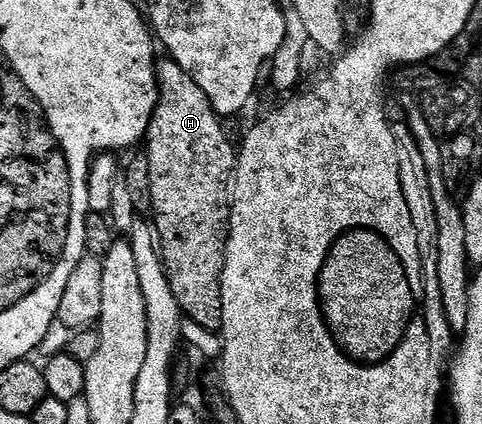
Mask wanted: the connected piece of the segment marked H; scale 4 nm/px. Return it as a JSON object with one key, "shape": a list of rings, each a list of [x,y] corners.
{"shape":[[[170,59],[160,60],[155,67],[155,78],[159,84],[159,98],[147,128],[145,152],[149,159],[150,182],[152,184],[151,213],[153,218],[155,217],[153,228],[157,234],[157,244],[163,258],[163,270],[167,272],[167,278],[173,291],[173,299],[177,299],[179,310],[183,313],[184,318],[193,323],[198,323],[200,327],[205,327],[205,331],[219,333],[223,328],[223,296],[221,295],[223,264],[227,258],[227,235],[231,232],[231,209],[227,206],[227,177],[231,177],[231,149],[227,149],[227,141],[223,141],[223,133],[219,133],[221,128],[219,114],[209,103],[205,91],[201,91],[201,87],[197,87],[197,83],[193,83],[193,75],[189,75],[189,71],[185,71],[185,67],[181,67],[177,62]]]}

